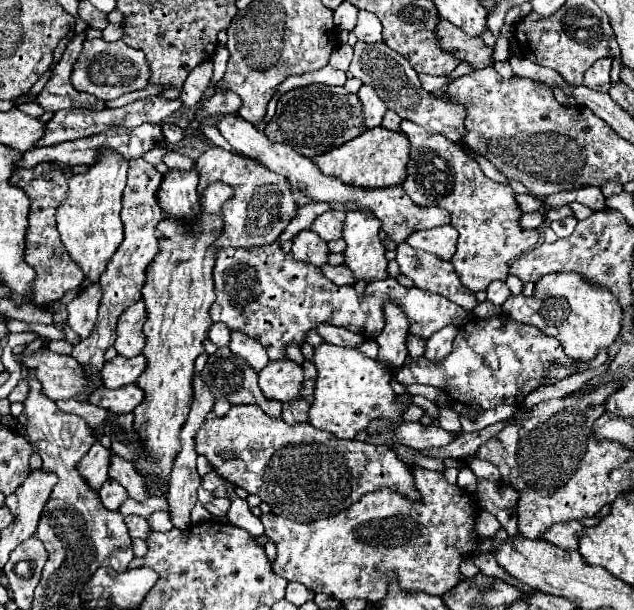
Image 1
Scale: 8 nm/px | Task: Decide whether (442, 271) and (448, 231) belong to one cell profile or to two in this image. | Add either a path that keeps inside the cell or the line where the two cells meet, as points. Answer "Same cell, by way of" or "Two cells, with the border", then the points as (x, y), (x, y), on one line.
Two cells, with the border (406, 242), (410, 247), (414, 247), (414, 249), (427, 251), (440, 259), (451, 261)

